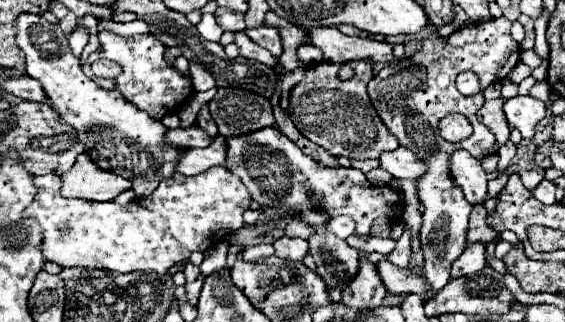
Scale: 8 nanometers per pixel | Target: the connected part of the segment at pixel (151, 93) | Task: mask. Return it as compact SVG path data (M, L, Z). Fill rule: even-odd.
M110 31L98 33L102 49L92 53L84 65L86 75L92 77L90 65L96 59L110 59L116 61L122 67L122 73L114 79L114 87L122 91L122 95L134 103L138 109L146 111L154 119L162 119L166 113L178 113L182 105L192 97L192 81L186 73L180 73L170 63L164 61L164 45L154 35L132 35L132 37L120 37Z

